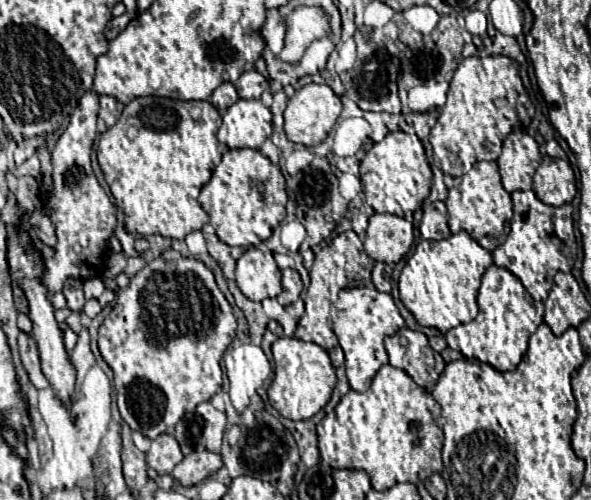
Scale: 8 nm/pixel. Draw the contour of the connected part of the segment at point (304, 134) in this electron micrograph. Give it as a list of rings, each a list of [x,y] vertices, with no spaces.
[[[316,83],[304,85],[302,89],[298,89],[294,93],[294,97],[288,101],[288,107],[284,111],[286,137],[292,143],[300,143],[306,147],[320,145],[328,137],[328,133],[332,131],[340,113],[342,113],[342,101],[328,85],[316,85]]]

